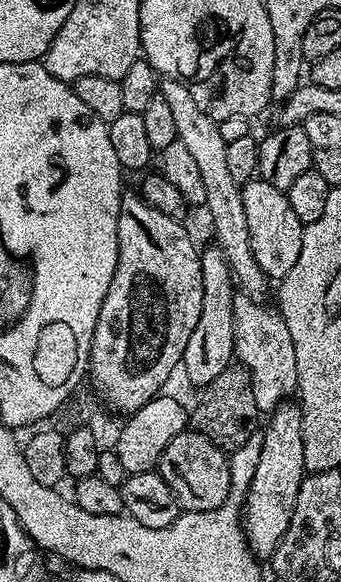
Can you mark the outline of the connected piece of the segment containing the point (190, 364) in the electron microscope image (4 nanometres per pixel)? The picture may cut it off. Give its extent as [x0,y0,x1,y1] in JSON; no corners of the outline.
[182,244,235,388]

